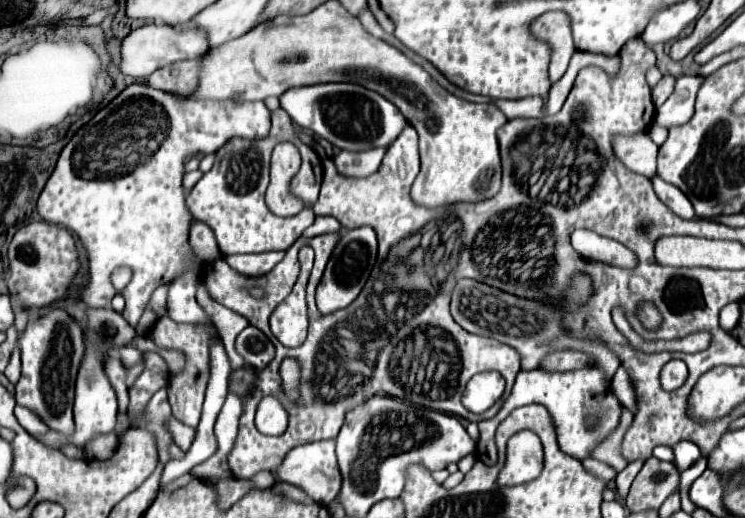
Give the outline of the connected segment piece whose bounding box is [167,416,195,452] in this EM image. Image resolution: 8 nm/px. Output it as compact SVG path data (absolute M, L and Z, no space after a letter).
M173 416L167 420L167 430L171 432L171 436L173 436L173 440L177 442L177 446L185 452L187 442L193 440L195 430L189 428L189 426L185 426L185 424L181 424L181 422L177 422L177 418L173 418Z

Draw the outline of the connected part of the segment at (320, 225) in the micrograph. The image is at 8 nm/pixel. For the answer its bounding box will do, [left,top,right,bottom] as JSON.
[303,216,341,236]

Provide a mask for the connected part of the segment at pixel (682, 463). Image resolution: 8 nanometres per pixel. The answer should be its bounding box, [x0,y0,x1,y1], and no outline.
[671,440,701,472]

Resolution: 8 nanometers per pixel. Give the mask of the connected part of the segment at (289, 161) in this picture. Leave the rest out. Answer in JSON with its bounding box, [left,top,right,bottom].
[265,142,303,217]

